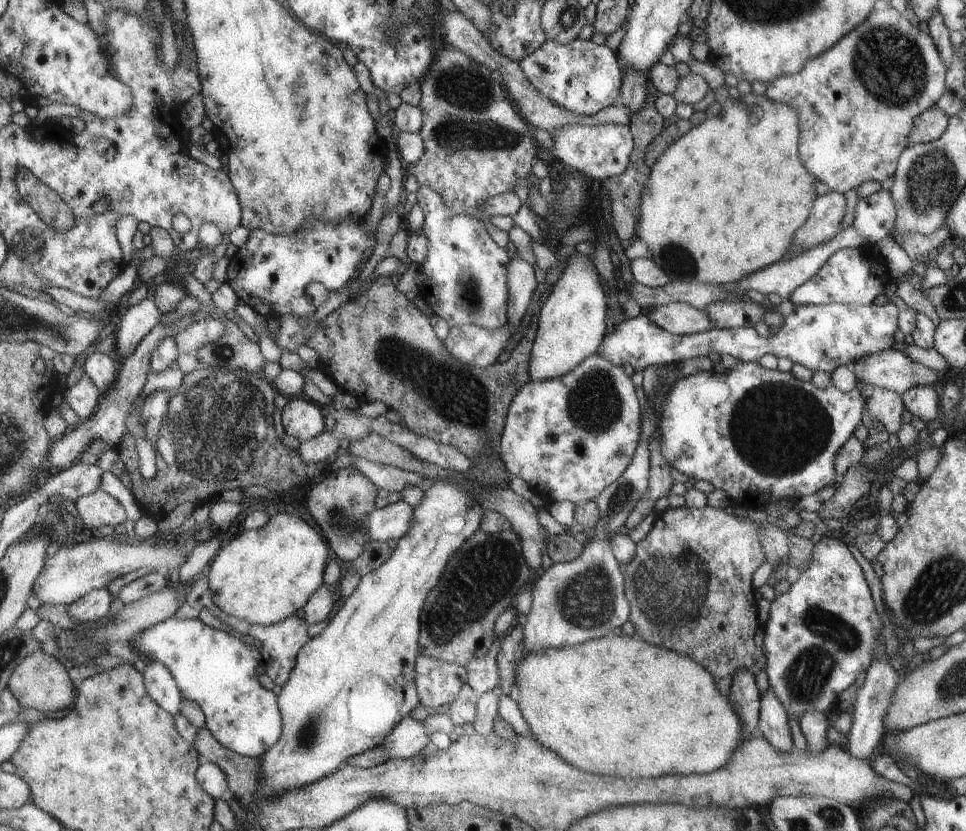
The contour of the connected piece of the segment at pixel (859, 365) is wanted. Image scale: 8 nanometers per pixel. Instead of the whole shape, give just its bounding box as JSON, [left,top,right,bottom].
[850,349,938,394]

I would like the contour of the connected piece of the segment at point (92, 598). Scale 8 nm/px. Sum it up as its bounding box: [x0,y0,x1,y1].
[69,590,114,623]

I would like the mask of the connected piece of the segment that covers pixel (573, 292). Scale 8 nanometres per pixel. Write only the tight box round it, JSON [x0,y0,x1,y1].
[529,251,608,381]

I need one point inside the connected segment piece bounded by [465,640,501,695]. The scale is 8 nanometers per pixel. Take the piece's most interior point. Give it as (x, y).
(482, 673)

